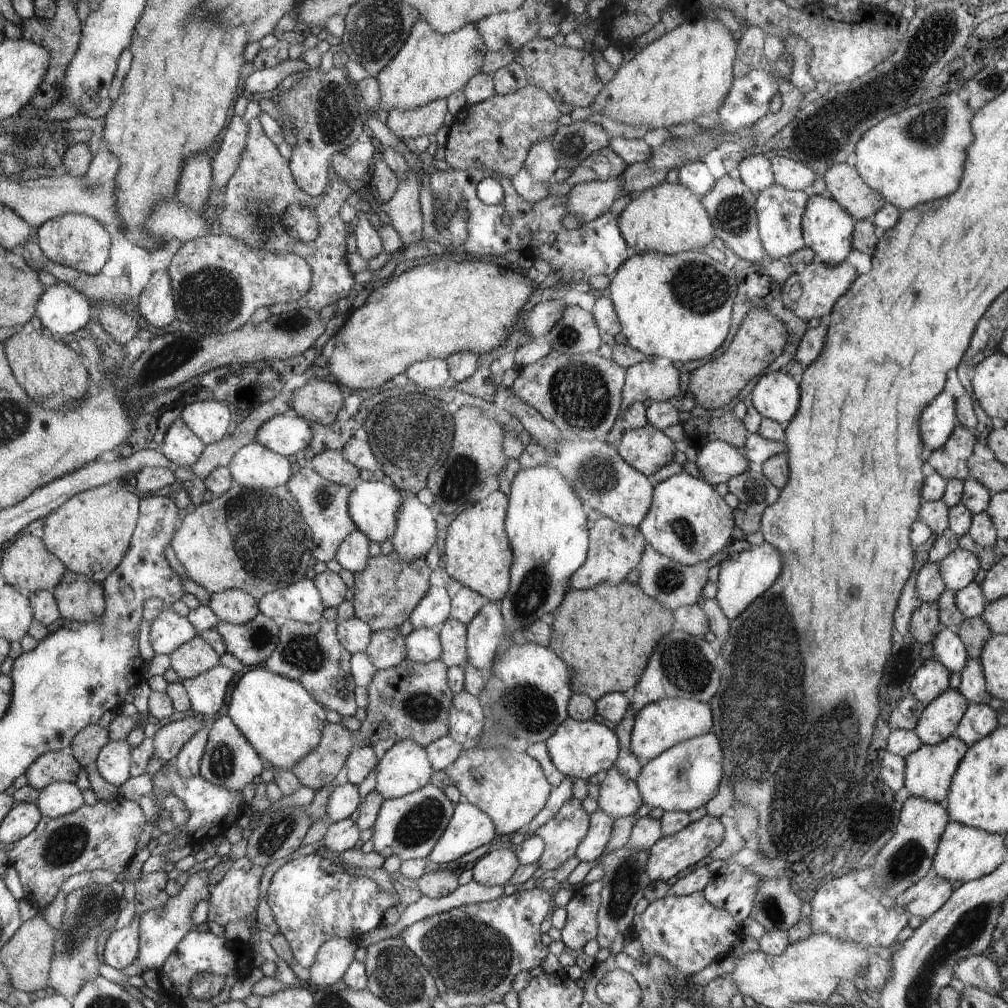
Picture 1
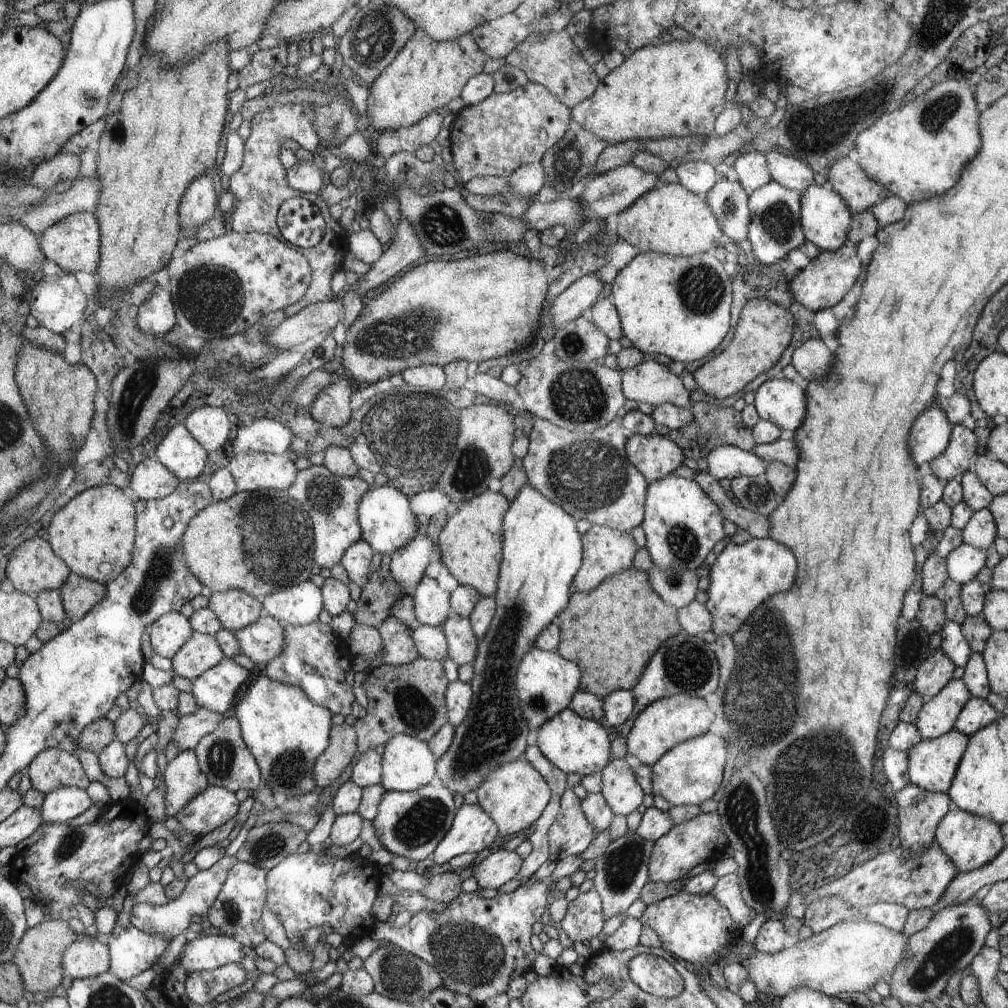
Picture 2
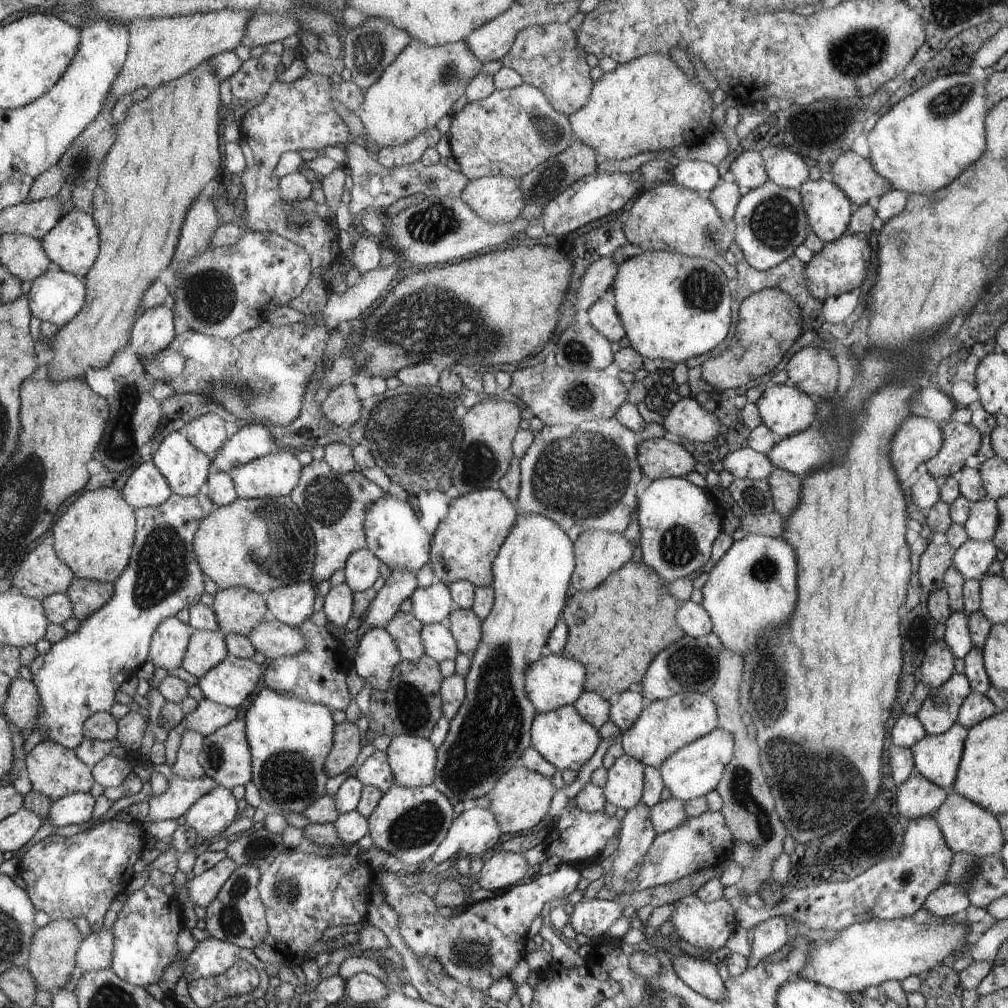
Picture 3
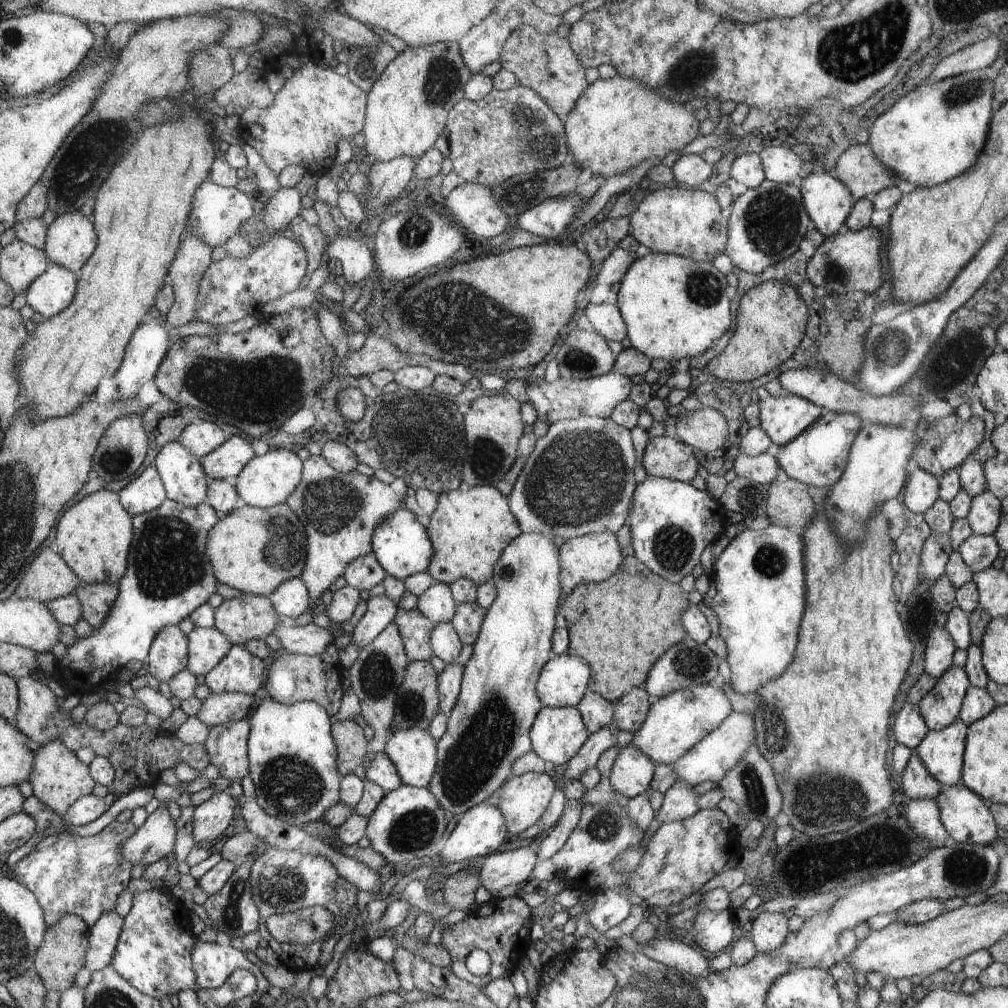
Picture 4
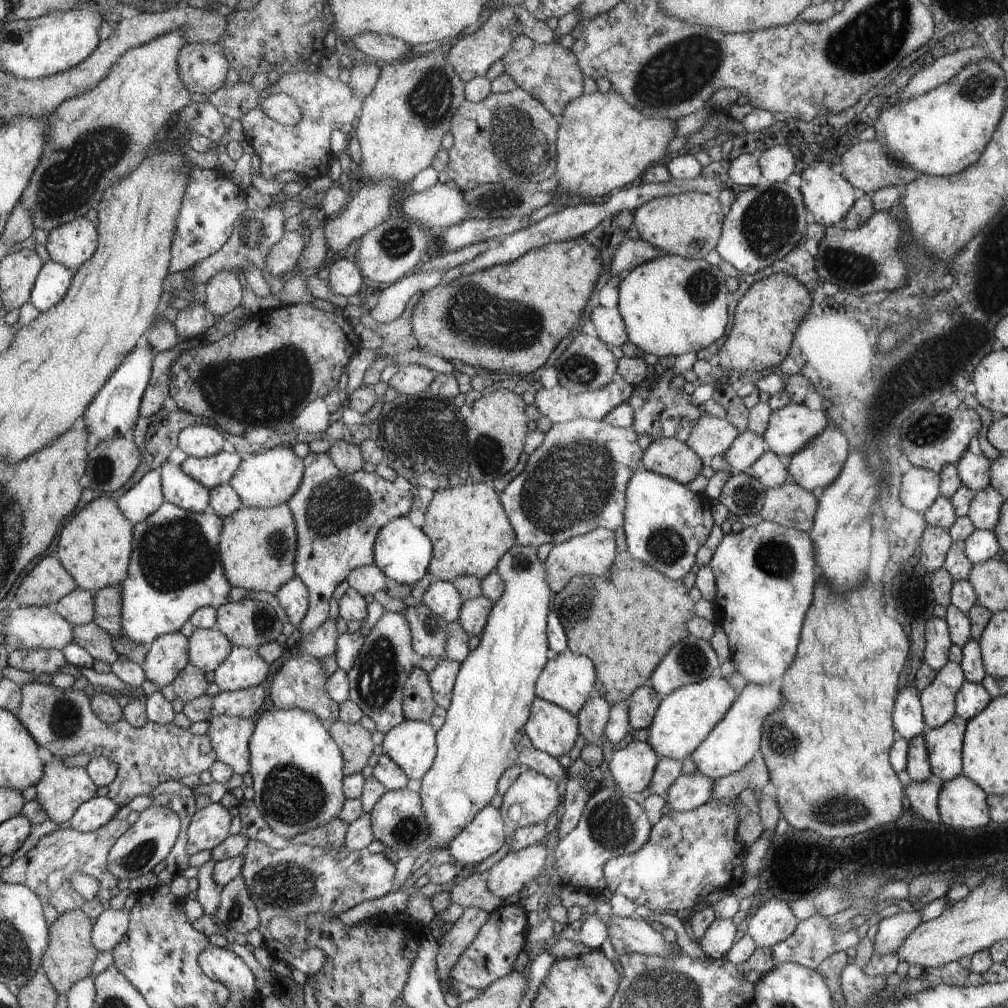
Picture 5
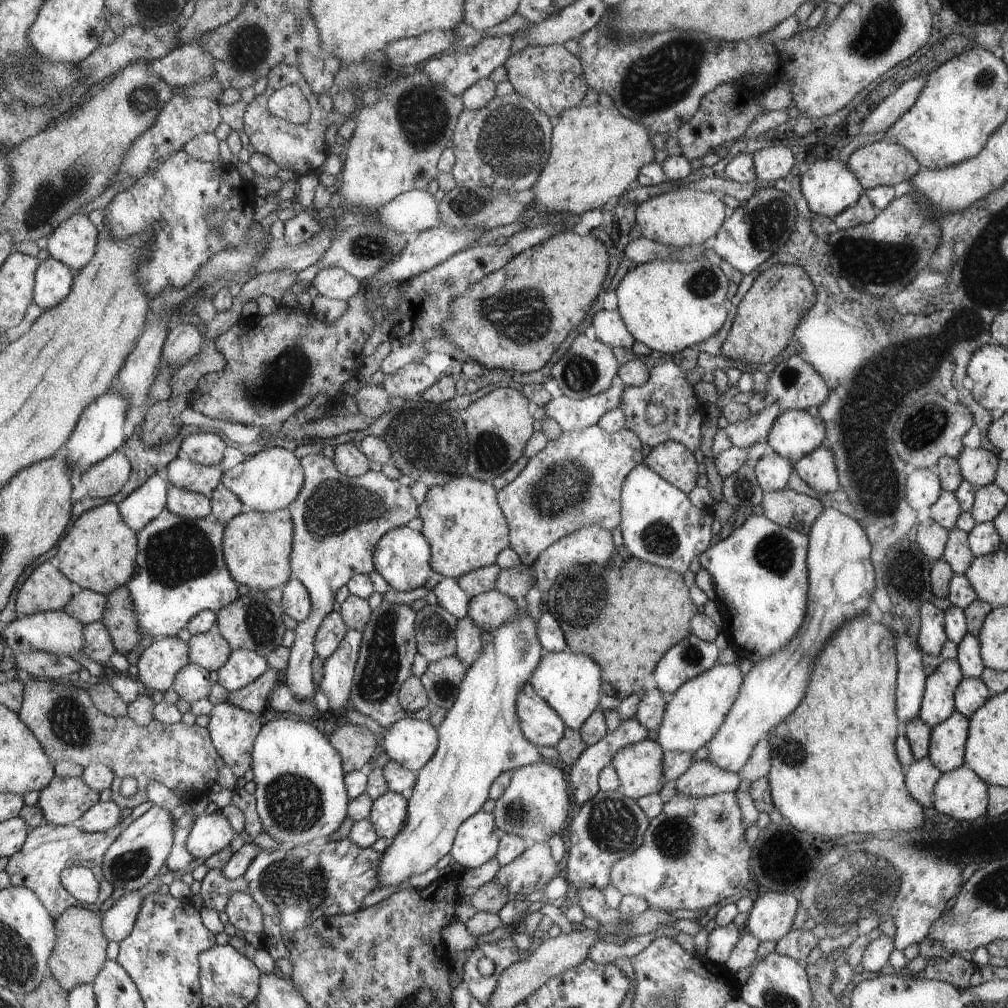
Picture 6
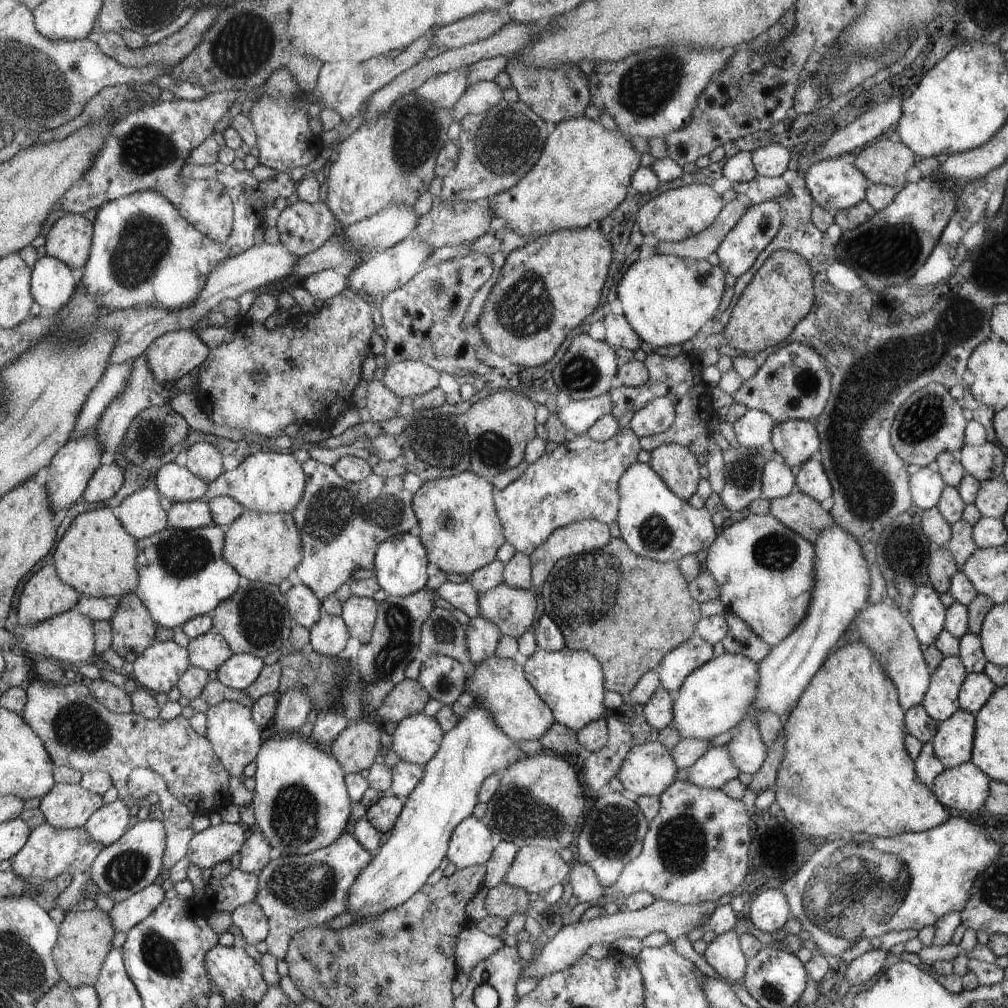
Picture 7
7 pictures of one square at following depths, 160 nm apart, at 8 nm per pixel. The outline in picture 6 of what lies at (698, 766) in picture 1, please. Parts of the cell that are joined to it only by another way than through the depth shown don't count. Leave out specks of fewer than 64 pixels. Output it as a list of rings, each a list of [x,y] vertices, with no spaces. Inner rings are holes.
[[[832,508],[824,512],[814,521],[808,534],[806,564],[808,567],[808,600],[804,622],[798,632],[790,639],[789,645],[782,647],[767,657],[753,664],[751,670],[743,677],[743,681],[724,722],[720,725],[713,740],[708,743],[708,758],[716,766],[724,770],[740,772],[750,758],[754,747],[766,737],[771,729],[782,722],[802,702],[813,673],[813,664],[819,651],[823,649],[829,638],[851,618],[867,613],[868,604],[873,598],[877,582],[875,568],[871,561],[871,542],[864,532],[863,526],[854,517],[849,517]]]

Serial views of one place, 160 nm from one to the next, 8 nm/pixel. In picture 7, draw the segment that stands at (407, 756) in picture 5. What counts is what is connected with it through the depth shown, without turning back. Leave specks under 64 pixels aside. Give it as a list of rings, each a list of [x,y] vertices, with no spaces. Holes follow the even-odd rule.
[[[424,713],[412,714],[390,728],[392,750],[401,761],[426,765],[438,753],[445,734],[434,717]]]

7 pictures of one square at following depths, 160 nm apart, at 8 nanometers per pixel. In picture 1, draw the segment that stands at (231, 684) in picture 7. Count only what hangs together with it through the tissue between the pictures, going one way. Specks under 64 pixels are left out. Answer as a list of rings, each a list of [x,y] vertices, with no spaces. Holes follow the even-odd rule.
[[[216,666],[192,679],[184,679],[184,686],[190,700],[190,708],[196,714],[212,719],[226,702],[226,690],[234,678],[234,672],[226,666]]]

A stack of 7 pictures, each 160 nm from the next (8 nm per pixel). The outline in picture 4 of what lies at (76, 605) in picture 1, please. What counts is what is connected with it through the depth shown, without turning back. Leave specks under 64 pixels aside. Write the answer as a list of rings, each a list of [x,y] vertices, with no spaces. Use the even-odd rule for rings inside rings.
[[[80,582],[75,596],[82,608],[82,619],[93,628],[100,628],[113,609],[119,593],[116,584]]]

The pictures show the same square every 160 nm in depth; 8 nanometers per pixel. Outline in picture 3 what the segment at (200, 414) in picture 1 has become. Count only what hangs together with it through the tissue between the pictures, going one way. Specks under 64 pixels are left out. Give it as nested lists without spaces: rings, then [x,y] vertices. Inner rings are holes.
[[[204,414],[193,419],[180,431],[194,447],[214,459],[218,450],[228,440],[225,421],[216,414]]]

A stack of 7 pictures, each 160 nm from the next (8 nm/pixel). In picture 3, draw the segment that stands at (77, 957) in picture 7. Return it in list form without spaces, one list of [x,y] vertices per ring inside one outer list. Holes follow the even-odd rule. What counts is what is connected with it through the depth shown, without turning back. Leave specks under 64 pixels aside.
[[[70,919],[51,920],[46,926],[38,928],[37,934],[34,934],[33,945],[29,949],[29,961],[26,963],[27,970],[33,975],[34,982],[38,984],[38,990],[53,993],[64,987],[72,975],[72,970],[78,967],[77,953],[83,941],[85,941],[85,937]]]

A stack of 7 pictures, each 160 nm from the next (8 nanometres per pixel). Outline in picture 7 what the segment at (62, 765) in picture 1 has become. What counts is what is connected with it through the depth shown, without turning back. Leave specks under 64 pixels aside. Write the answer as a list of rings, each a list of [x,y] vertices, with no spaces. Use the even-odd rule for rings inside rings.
[[[57,784],[46,794],[40,802],[39,810],[42,812],[45,823],[58,829],[81,828],[104,805],[103,796],[93,794],[80,784]]]

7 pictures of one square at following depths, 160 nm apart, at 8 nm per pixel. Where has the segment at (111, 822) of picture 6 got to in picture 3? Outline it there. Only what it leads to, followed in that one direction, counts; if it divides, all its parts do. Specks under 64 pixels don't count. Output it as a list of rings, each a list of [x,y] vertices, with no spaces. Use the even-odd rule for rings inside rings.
[[[90,793],[68,794],[50,802],[48,820],[56,827],[86,824],[94,816],[93,810],[96,799]]]

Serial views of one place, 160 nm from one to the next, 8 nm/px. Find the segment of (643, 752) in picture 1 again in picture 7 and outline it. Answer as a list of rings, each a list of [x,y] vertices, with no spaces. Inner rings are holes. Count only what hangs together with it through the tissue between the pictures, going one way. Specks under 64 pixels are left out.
[[[725,653],[686,678],[673,702],[674,728],[681,739],[711,740],[730,731],[746,714],[758,690],[758,663],[742,654]]]

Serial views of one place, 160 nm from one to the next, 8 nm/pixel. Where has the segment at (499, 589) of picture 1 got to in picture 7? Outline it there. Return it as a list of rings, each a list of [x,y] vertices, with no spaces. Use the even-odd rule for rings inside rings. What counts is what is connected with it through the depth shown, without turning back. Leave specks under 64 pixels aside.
[[[465,471],[462,474],[452,476],[450,478],[440,478],[440,480],[428,481],[420,488],[416,494],[414,494],[414,515],[418,514],[418,526],[422,529],[419,538],[421,542],[425,544],[426,550],[429,551],[430,563],[436,564],[440,571],[448,574],[466,574],[470,575],[494,562],[497,559],[498,550],[506,544],[504,537],[504,528],[500,524],[500,518],[496,514],[496,508],[494,508],[494,488],[490,484],[490,480],[484,479],[481,476],[474,474],[472,471]]]

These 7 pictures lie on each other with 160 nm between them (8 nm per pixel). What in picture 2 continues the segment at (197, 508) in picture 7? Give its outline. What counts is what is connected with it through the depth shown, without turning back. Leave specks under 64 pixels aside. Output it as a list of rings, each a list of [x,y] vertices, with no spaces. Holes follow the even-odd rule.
[[[182,425],[174,426],[156,448],[156,456],[180,482],[197,480],[203,474],[209,452]]]

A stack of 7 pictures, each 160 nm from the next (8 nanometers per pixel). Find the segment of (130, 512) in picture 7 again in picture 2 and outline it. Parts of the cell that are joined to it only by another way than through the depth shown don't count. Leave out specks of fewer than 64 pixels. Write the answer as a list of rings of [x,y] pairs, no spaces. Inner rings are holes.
[[[145,459],[131,470],[130,488],[138,500],[155,500],[169,496],[180,480],[160,462]]]

